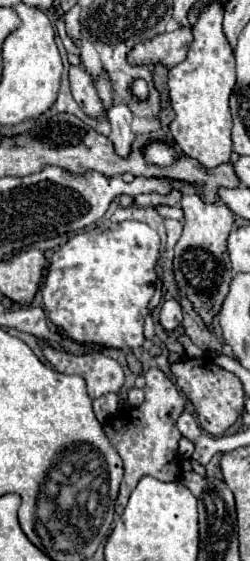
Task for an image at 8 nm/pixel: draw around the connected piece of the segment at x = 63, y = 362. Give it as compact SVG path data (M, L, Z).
M52 346L42 348L42 354L52 369L62 374L78 374L86 380L90 398L100 398L108 392L118 392L124 384L122 366L104 354L72 356Z

